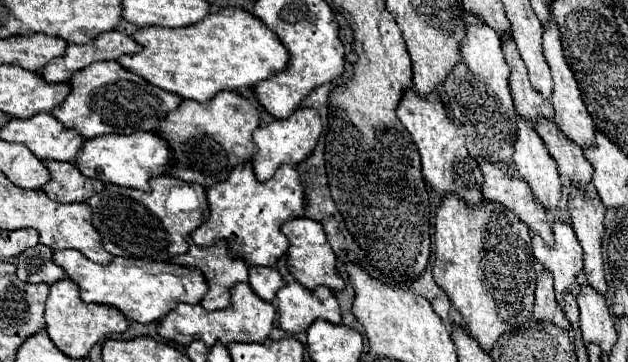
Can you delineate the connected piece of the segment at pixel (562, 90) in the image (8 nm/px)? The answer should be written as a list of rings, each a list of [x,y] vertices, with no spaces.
[[[550,16],[550,26],[544,28],[544,54],[546,54],[546,62],[552,70],[552,78],[554,78],[554,94],[552,94],[552,104],[554,104],[554,112],[556,112],[556,126],[560,128],[560,132],[572,140],[574,144],[578,144],[580,148],[586,148],[586,146],[594,146],[594,122],[582,102],[582,96],[580,96],[580,90],[578,90],[578,84],[576,84],[576,78],[570,70],[570,66],[566,64],[564,60],[564,54],[562,54],[562,44],[560,44],[560,32],[558,32],[558,26],[556,22],[552,20]]]

